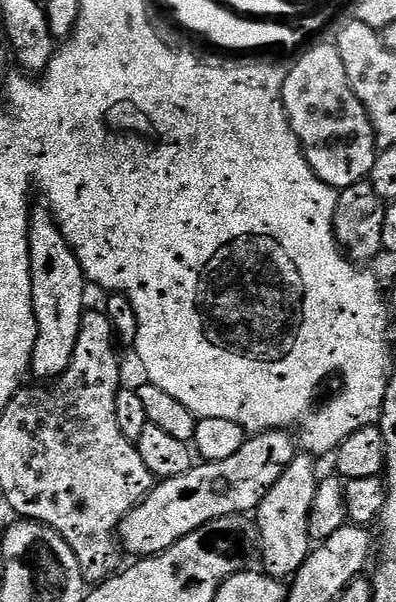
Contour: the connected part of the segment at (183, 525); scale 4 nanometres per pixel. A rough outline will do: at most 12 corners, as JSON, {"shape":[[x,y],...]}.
{"shape":[[289,430],[155,482],[117,538],[159,555],[220,517],[257,512],[295,454]]}

